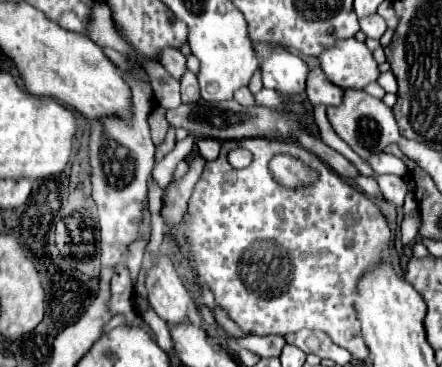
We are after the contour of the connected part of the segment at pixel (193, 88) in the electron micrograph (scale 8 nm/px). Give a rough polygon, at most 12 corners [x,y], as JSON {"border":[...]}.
{"border":[[186,72],[182,84],[182,102],[202,98],[198,80]]}

